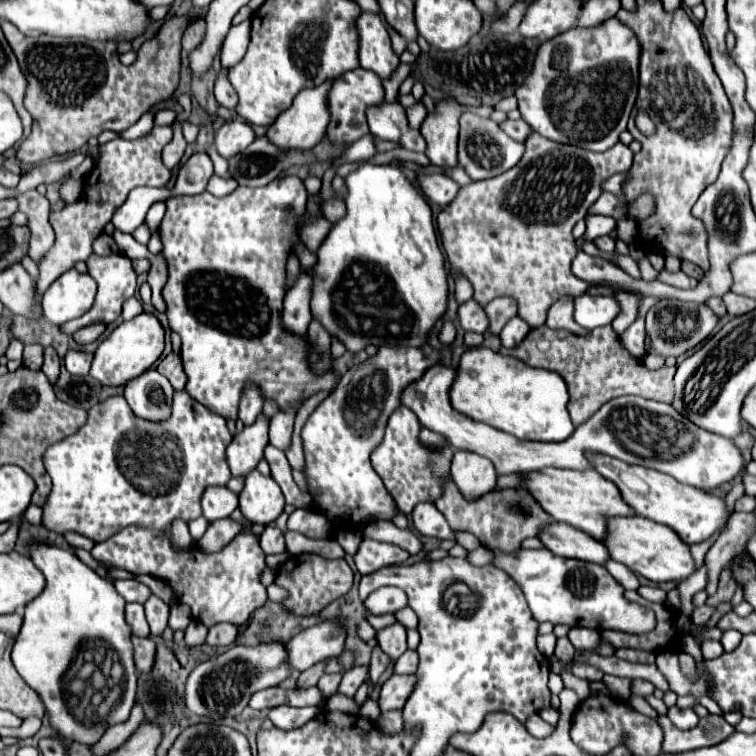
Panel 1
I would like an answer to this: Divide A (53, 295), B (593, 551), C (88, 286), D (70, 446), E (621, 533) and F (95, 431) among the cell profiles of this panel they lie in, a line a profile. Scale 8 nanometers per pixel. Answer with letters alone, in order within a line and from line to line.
A C
B
D F
E

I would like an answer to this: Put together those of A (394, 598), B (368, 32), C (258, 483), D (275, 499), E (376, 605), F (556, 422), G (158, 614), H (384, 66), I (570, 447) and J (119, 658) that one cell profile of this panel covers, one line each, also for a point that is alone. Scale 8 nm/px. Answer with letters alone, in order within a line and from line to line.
A E
B H
C D
F
G
I
J

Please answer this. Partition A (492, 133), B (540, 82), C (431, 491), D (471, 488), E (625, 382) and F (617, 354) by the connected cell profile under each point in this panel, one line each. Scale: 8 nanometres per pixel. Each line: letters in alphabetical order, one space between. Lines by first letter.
A
B
C
D
E F

